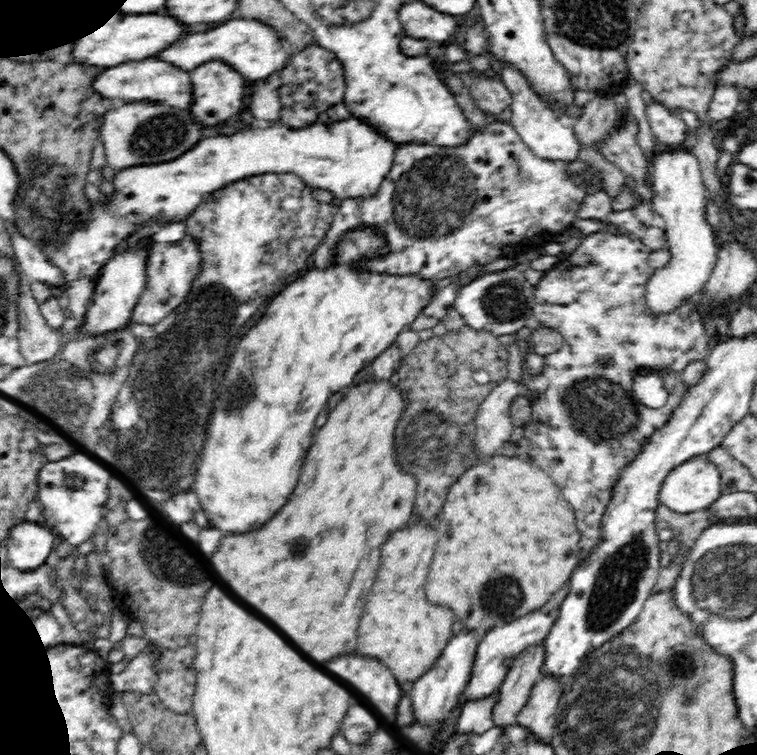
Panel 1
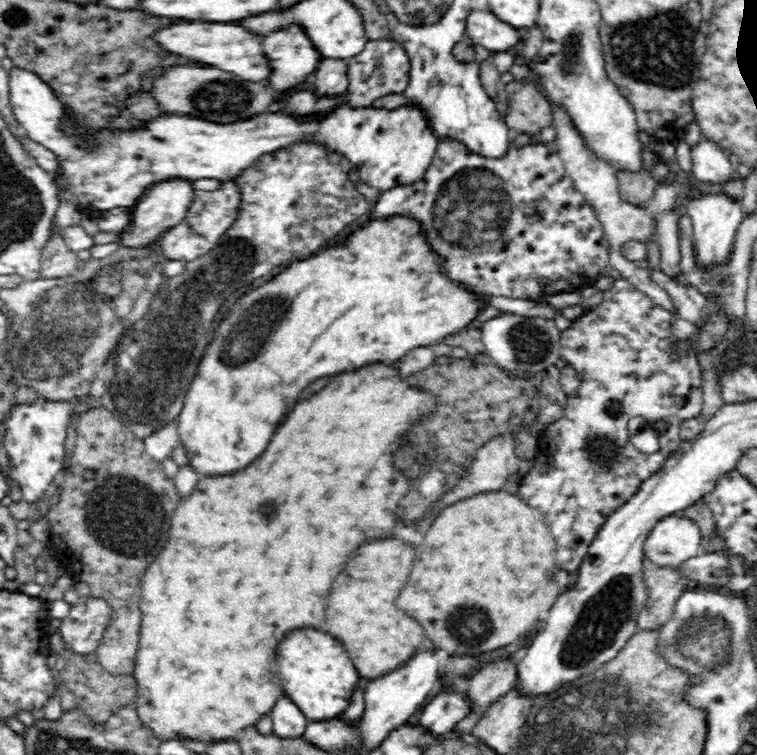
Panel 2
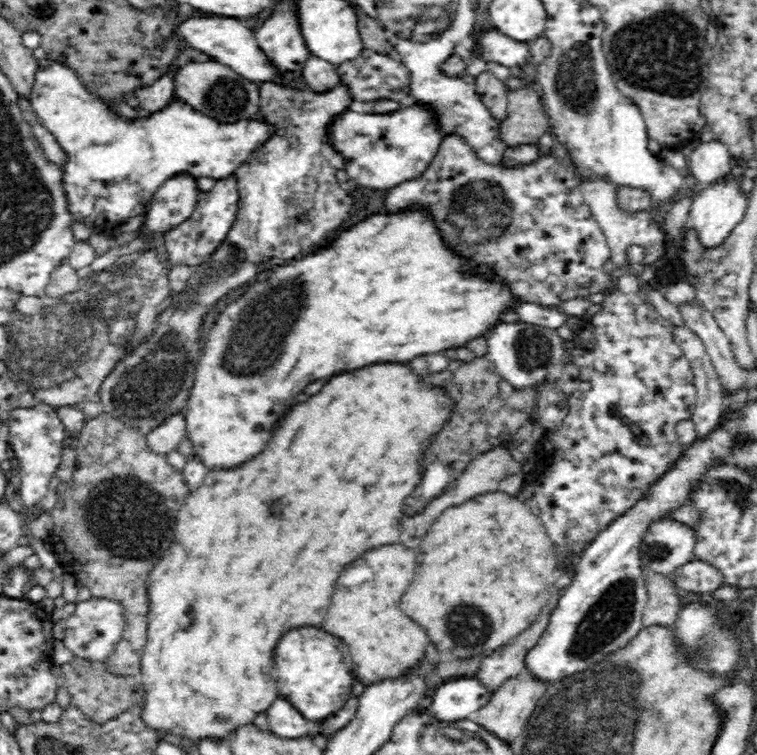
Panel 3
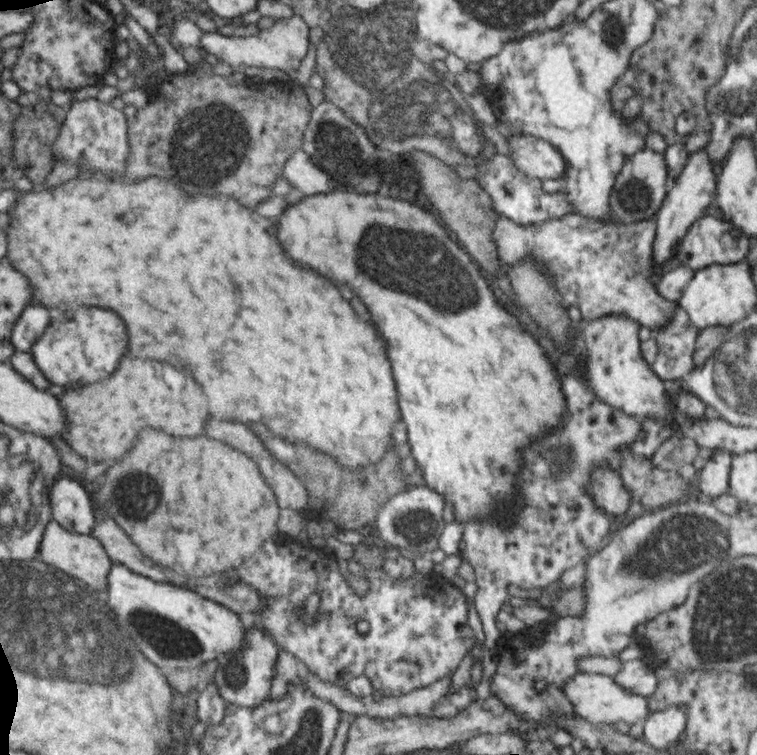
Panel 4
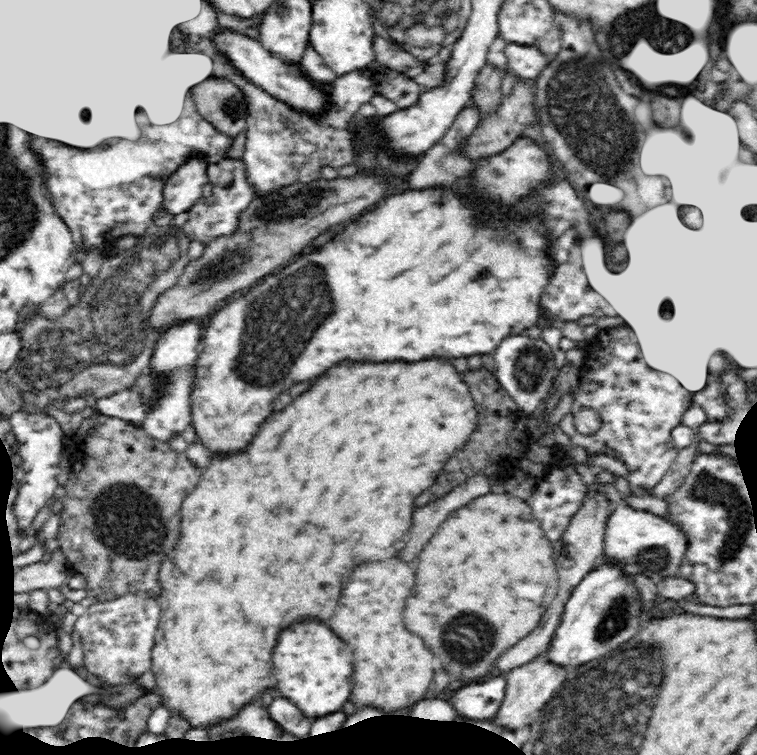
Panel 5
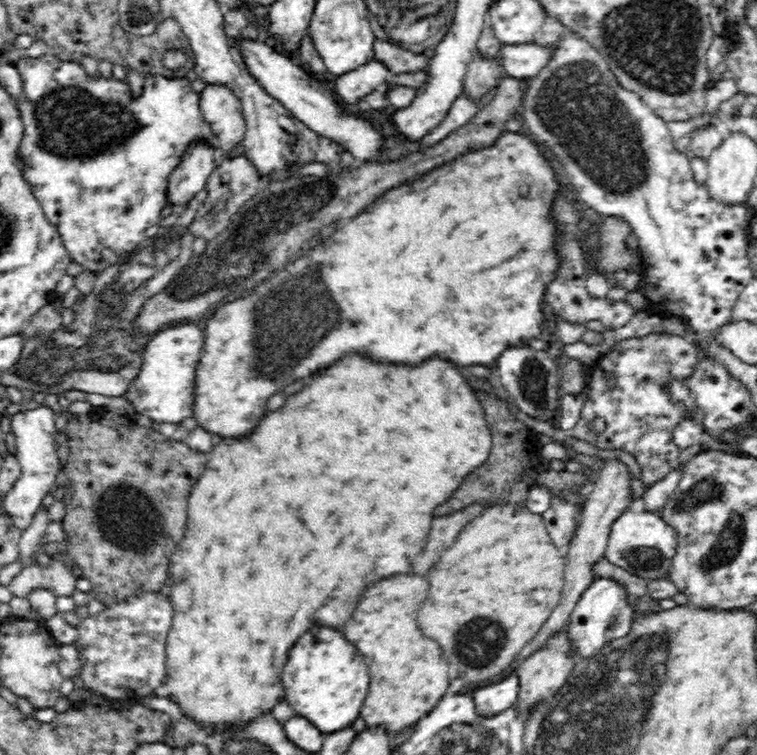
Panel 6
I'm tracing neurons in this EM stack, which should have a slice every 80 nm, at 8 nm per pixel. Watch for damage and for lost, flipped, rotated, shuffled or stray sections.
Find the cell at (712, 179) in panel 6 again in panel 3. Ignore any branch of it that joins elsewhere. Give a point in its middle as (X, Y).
(716, 211)

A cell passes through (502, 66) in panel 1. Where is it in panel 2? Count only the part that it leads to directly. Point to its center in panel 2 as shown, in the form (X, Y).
(598, 181)

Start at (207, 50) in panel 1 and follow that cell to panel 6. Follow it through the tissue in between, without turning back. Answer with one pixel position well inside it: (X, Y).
(341, 32)

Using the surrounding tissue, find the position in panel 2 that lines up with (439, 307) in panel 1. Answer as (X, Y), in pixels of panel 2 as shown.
(464, 325)

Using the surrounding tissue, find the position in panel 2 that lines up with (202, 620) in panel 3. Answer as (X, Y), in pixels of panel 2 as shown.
(202, 617)

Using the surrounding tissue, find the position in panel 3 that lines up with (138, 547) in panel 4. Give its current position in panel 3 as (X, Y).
(519, 636)

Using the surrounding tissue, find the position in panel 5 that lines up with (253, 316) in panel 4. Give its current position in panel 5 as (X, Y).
(303, 495)

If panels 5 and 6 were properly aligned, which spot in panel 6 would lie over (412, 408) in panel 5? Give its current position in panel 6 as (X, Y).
(418, 416)

